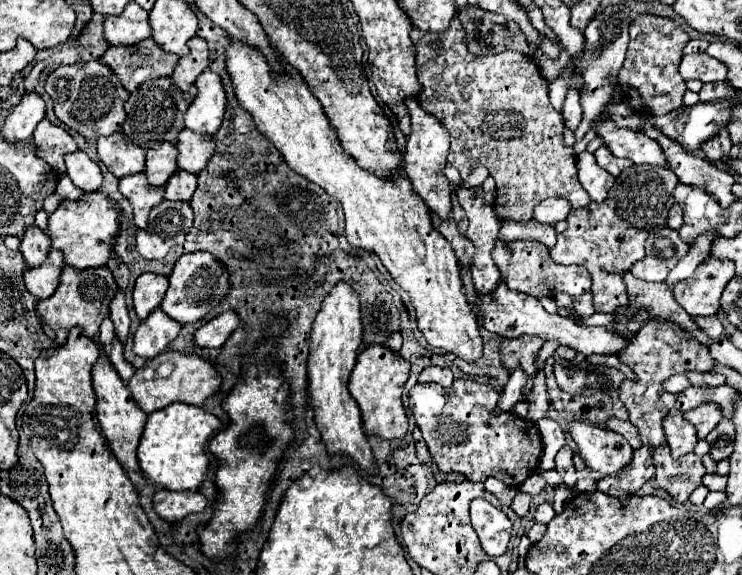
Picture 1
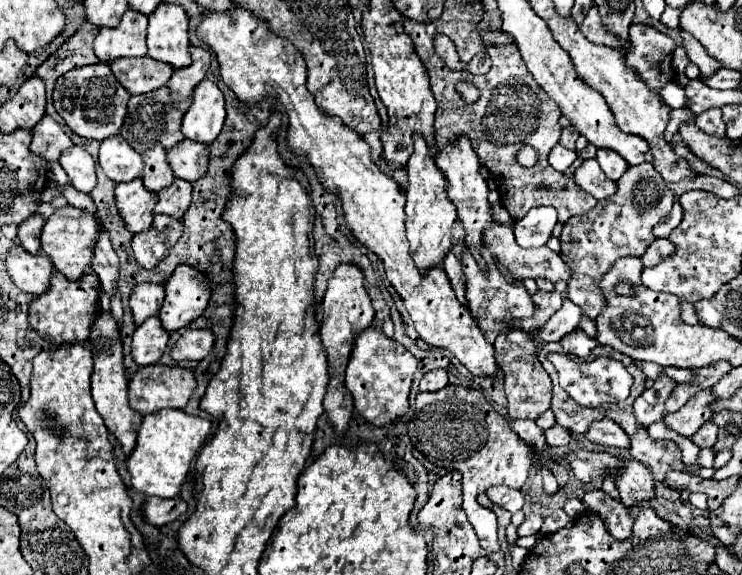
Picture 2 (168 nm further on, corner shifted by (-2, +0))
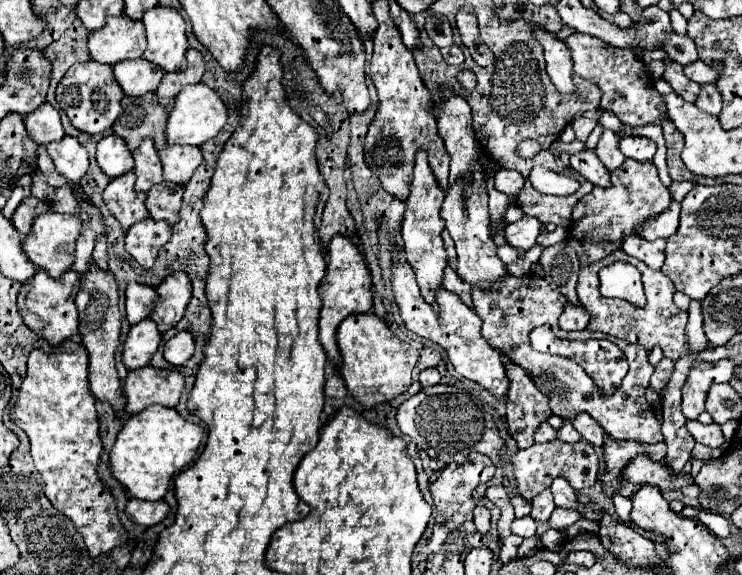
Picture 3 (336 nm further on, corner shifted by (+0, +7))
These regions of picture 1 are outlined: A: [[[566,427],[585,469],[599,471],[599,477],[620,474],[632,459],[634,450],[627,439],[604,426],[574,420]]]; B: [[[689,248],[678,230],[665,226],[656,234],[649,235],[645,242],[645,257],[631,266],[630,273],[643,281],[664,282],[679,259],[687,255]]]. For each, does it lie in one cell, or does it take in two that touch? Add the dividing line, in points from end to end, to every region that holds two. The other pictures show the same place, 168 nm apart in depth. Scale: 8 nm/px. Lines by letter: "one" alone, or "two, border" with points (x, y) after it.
A: one
B: one

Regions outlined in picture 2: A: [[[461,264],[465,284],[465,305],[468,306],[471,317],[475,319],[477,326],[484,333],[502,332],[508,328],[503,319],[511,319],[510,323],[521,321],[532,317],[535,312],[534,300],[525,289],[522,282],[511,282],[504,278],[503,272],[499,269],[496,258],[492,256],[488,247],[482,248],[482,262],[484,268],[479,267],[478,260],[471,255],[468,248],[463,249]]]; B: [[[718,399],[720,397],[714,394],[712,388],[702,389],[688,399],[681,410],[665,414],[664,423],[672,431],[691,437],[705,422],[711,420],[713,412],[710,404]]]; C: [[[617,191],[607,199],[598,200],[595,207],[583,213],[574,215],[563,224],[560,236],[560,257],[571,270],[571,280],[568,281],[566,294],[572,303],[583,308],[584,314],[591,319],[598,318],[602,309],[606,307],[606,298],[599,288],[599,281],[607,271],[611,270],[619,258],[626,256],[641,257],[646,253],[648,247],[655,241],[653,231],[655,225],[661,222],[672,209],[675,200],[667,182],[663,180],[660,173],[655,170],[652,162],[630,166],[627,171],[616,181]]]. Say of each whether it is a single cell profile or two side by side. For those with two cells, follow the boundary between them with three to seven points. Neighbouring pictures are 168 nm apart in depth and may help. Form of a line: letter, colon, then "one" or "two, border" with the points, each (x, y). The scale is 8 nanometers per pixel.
A: one
B: one
C: one

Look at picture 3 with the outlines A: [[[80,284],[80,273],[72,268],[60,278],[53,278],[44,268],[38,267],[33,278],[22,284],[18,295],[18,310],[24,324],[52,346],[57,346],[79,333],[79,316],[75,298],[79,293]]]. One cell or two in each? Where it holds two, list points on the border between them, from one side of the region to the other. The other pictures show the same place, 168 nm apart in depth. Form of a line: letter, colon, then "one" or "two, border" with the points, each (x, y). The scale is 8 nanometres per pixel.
A: one

